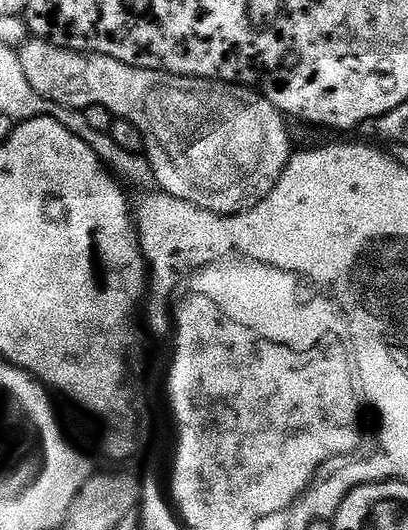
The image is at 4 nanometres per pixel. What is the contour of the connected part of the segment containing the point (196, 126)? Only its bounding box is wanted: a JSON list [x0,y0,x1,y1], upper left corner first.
[18,38,294,216]

